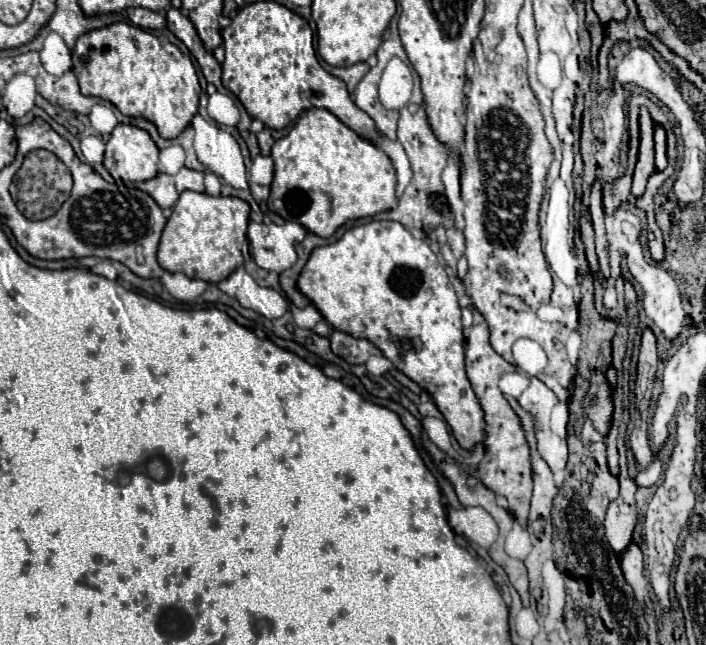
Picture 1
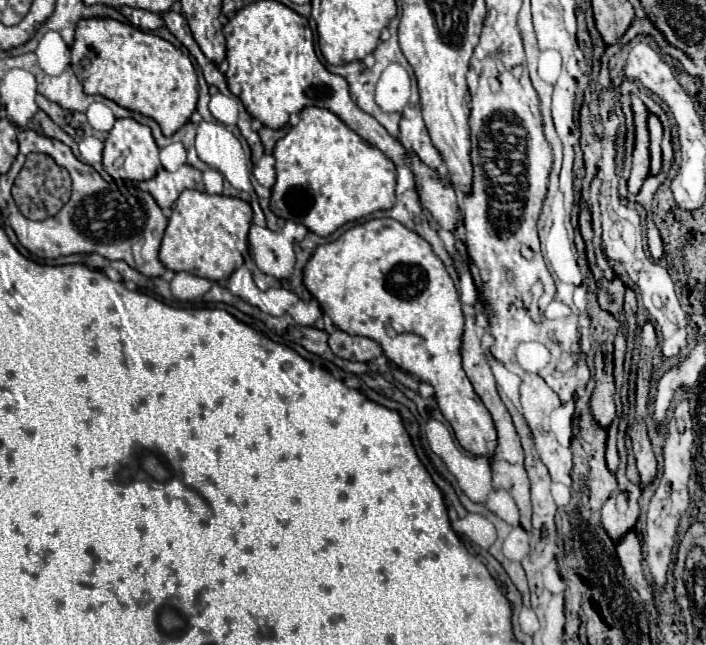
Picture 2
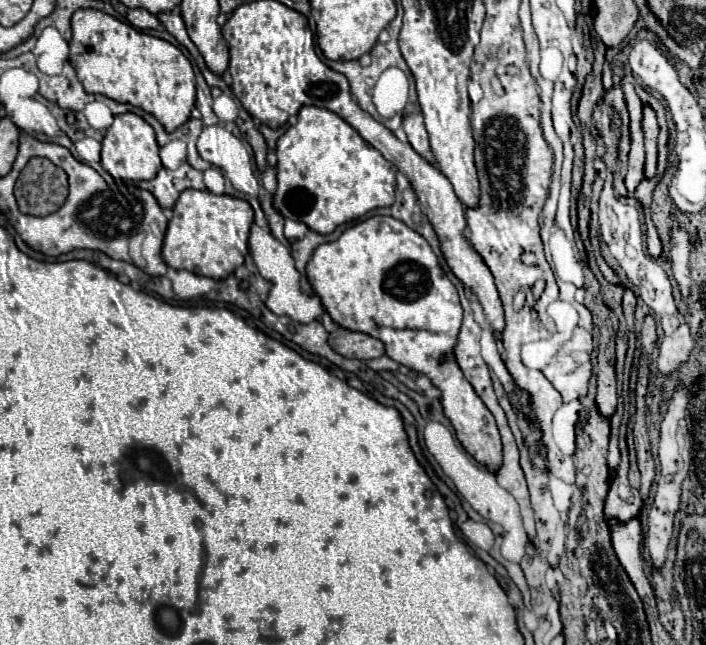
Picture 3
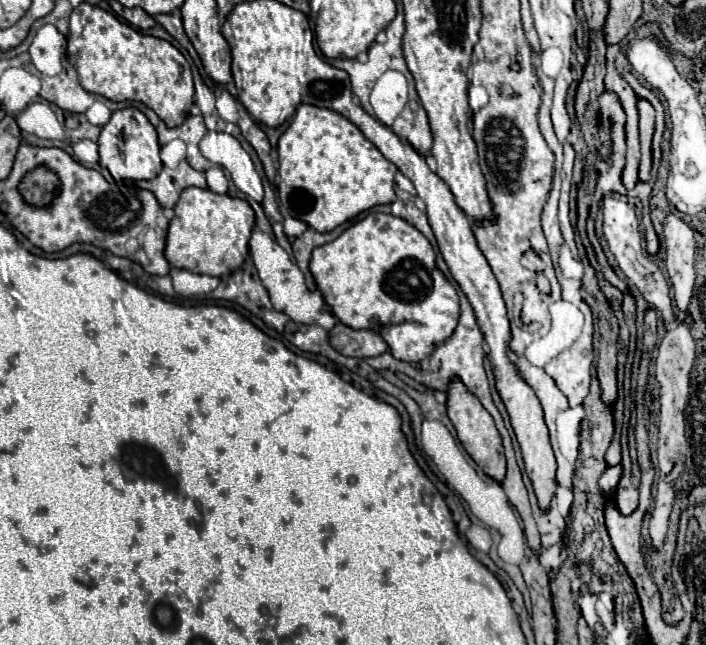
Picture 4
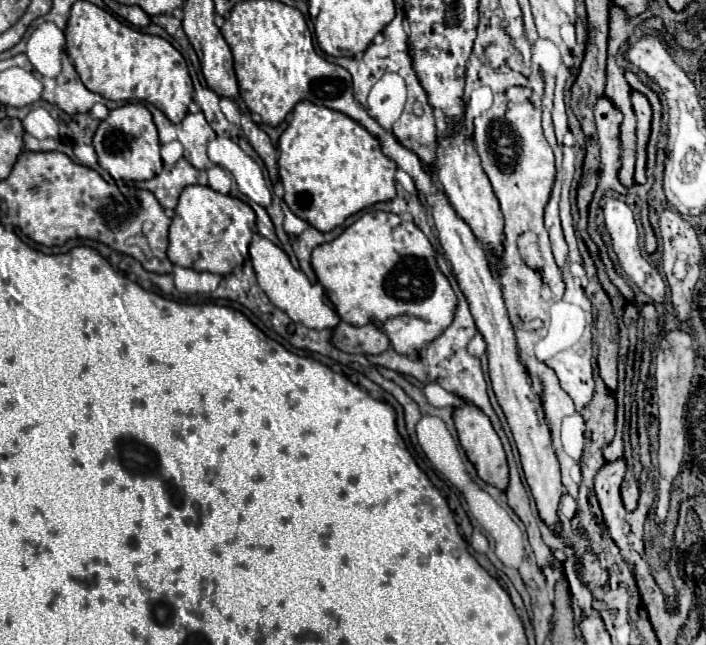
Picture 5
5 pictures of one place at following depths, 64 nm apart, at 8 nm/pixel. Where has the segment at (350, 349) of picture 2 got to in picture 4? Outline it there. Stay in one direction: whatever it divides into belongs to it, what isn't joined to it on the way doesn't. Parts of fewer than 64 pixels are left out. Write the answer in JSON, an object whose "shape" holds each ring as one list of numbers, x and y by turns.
{"shape":[[340,322,330,330,330,344,336,352,354,358,380,356,388,350,388,344,376,332,352,330]]}

